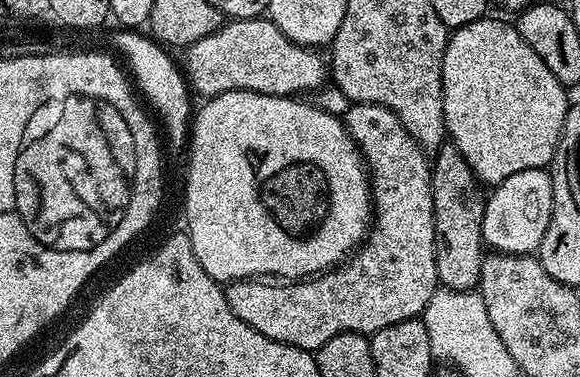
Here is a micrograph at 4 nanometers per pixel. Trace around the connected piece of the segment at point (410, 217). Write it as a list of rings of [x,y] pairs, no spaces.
[[[353,103],[348,108],[349,110],[343,113],[345,130],[351,135],[353,142],[357,144],[361,156],[365,158],[365,168],[369,174],[369,184],[371,186],[371,228],[363,244],[340,265],[319,273],[315,277],[307,277],[288,283],[274,283],[269,279],[246,279],[231,281],[224,286],[225,298],[231,307],[231,311],[235,311],[235,315],[239,315],[239,319],[243,319],[243,323],[255,327],[255,331],[259,331],[259,335],[267,335],[267,339],[275,339],[279,343],[287,343],[291,347],[299,347],[310,351],[321,349],[323,343],[327,343],[327,339],[335,339],[335,335],[340,333],[372,335],[378,333],[383,327],[391,327],[391,323],[403,323],[403,319],[421,317],[427,303],[431,303],[431,295],[439,288],[437,272],[435,271],[435,215],[433,214],[433,192],[431,191],[433,170],[430,158],[425,150],[419,147],[417,140],[409,134],[407,127],[403,127],[403,123],[399,123],[399,115],[395,115],[395,111],[391,111],[379,103]]]

